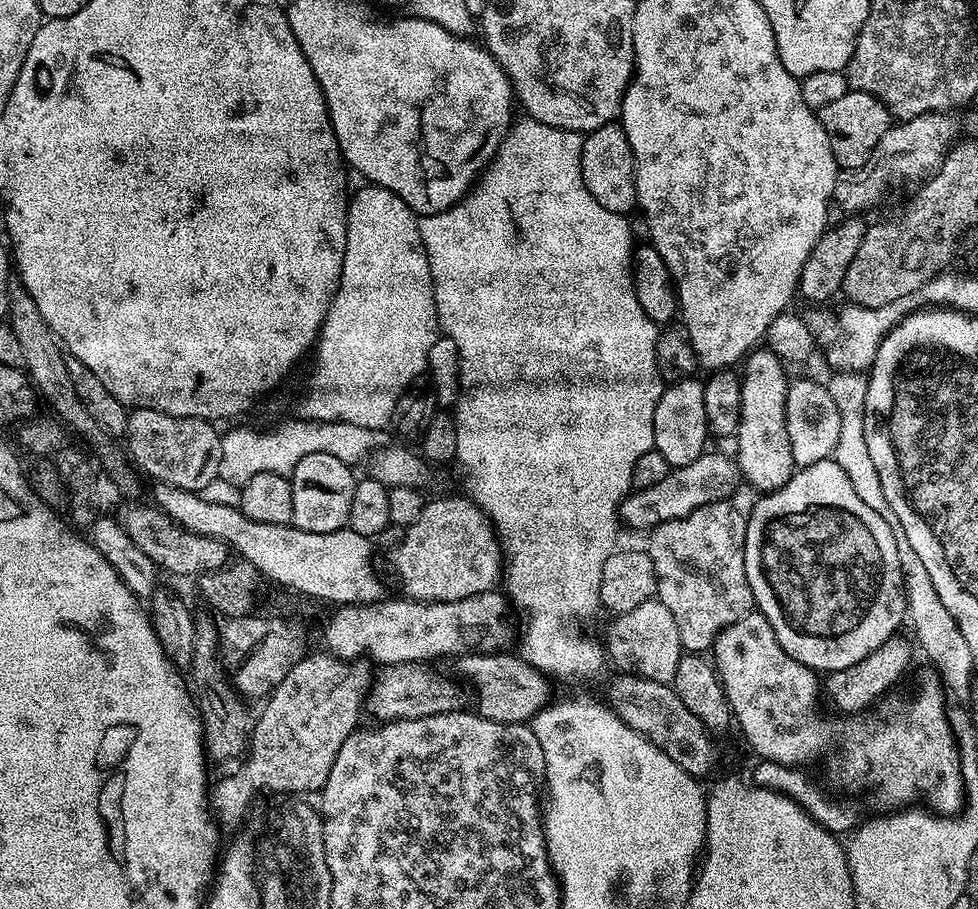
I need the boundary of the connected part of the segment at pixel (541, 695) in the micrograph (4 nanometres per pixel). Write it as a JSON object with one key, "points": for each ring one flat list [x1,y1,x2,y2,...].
{"points":[[469,652,457,659,455,675,476,691,475,711,499,724,528,724,553,699,549,677,521,660,519,655]]}

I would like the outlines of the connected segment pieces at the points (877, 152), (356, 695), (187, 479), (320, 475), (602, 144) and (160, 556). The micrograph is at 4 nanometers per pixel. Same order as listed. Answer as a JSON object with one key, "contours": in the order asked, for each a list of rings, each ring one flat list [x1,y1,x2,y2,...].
{"contours":[[[947,111,927,112,916,116,912,120,902,120,893,123,892,127,882,134,882,142,872,152,870,163,857,168,851,173,848,184,841,183,837,187,834,197,835,203,845,204,848,208,856,208,869,200,876,204,884,196,884,179,889,176,894,183,900,184,903,180,916,180,927,177,935,172,942,164,948,149,957,139,958,124,951,120]],[[320,650,317,656,312,654,305,655,304,659,298,661,290,670,290,674,286,674,286,678,282,678,282,682,278,682,278,686,273,688,270,695,263,701,264,709,260,712,260,717,255,717,254,723,251,725,251,737,247,743,246,759,244,765,237,770,233,776,228,776,225,780,215,781,214,787,210,792,210,808,214,813,214,820,217,825,220,824,224,828,234,828,240,822,240,815,248,808,248,803,255,798,259,792,313,792,319,793,324,787,326,778,330,778,330,766,334,766,334,758,338,758,338,750,342,750,342,742,346,742,346,738,351,732,357,731,360,720,360,712,362,716,362,709,366,704,366,697,368,689,371,688,374,679,373,669,364,662,345,662,336,659,335,656,329,654,327,651]],[[132,408,128,414,126,452,145,477,153,476,153,481,200,494,219,474,222,442,216,428,215,423,198,418,171,416,153,408]],[[309,454,294,467,290,479,292,481,292,493,294,494,294,514,292,524,302,530,310,530,314,534,330,534,334,530,345,527,350,514,350,502,354,499,354,486,357,477,352,476,353,469,339,458,329,454]],[[613,122,584,136,579,172,582,174,582,182,586,186,586,190,590,191,590,196,604,210,628,216,632,210,634,212,637,209,636,169,633,166,633,151,622,124]],[[124,502,120,512,115,513,115,518,130,534,130,542,146,554,156,564,157,569,173,572,176,576,191,576,196,578,201,573,216,571,230,560,230,549,227,544,218,538,210,538,202,534,194,534,186,530,181,524,174,524,172,519,159,508,140,504,141,502]]]}

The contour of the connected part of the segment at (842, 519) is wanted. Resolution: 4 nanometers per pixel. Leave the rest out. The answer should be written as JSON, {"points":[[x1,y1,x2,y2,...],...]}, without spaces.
{"points":[[835,459,819,460,810,466,800,468,792,473,791,478,781,488,761,495,759,499,760,501,753,506,752,513,749,511,746,516,744,535,746,580,750,582,753,605,763,614,766,622,770,622,778,642,786,650,786,654,790,654,790,658,794,658,802,666,812,669,817,674,844,672,856,662,861,662,868,654,873,654,874,650,887,642,891,636,901,631,900,623,902,625,905,623,908,600,904,597,904,575,898,562,898,546,894,546,894,534,888,523,874,510,870,510,870,506,866,506,862,498,858,498,854,486,850,486,850,478,846,478,842,466,838,466]]}

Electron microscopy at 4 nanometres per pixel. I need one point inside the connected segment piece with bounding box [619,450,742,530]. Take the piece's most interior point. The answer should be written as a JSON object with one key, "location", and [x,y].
{"location":[712,476]}

